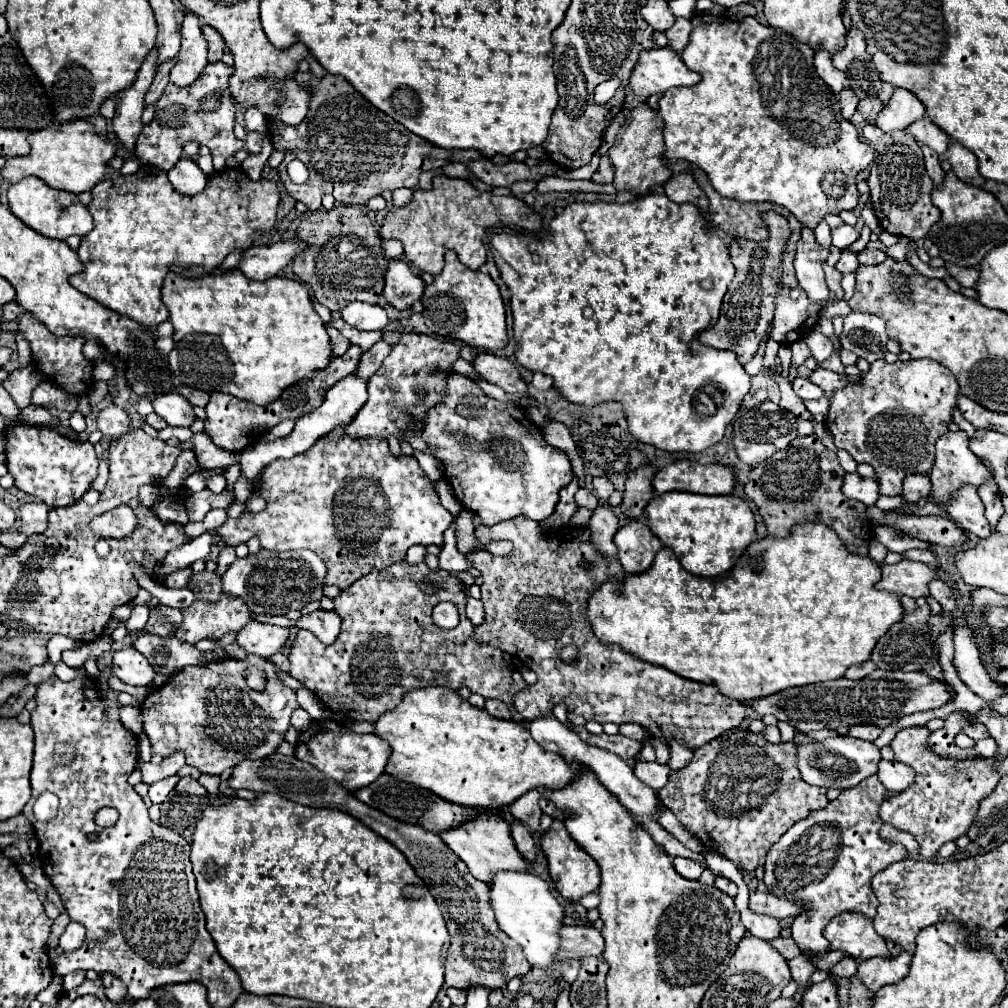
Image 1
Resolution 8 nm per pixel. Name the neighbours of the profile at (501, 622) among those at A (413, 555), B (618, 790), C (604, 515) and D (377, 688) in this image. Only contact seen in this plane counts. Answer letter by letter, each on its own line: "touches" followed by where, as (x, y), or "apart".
A: apart
B: touches (539, 715)
C: touches (596, 547)
D: touches (487, 642)

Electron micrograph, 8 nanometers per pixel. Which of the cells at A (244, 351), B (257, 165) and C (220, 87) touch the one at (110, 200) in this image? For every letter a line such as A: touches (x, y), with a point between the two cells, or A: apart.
A: touches (182, 276)
B: touches (249, 175)
C: touches (154, 166)

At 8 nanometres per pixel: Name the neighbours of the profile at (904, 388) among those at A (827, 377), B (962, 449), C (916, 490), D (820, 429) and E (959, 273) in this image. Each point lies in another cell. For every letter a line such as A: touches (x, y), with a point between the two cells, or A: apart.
A: touches (840, 388)
B: touches (934, 450)
C: touches (908, 475)
D: touches (831, 435)
E: apart

